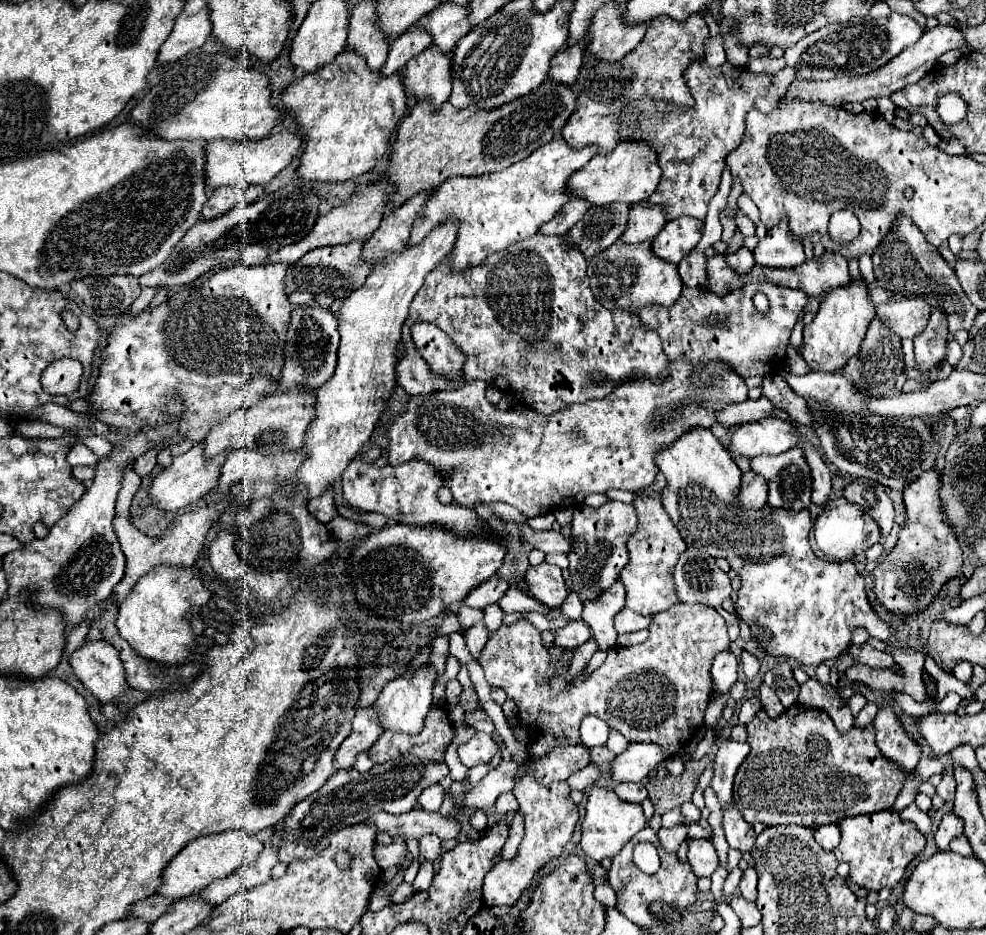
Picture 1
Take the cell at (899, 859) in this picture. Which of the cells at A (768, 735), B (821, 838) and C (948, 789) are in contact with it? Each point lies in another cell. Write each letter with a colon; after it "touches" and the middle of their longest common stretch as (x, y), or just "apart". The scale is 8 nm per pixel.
A: touches (864, 814)
B: touches (840, 837)
C: apart

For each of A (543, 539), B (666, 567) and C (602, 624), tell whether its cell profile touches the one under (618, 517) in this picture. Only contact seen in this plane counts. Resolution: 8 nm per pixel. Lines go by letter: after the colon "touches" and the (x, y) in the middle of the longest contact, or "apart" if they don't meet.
A: touches (572, 545)
B: touches (628, 540)
C: touches (601, 592)

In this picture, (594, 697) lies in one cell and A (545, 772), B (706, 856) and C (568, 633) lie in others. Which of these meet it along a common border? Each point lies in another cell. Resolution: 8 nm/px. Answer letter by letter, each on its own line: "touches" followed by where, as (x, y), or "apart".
A: touches (558, 746)
B: apart
C: touches (562, 647)

